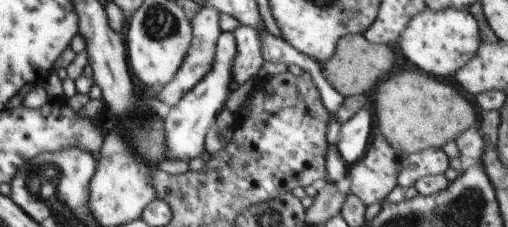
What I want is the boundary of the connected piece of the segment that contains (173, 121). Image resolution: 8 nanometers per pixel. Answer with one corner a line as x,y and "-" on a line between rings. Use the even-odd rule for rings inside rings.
222,32
217,39
214,61
206,75
182,97
176,107
171,107
164,120
165,159
190,161
205,151
205,137
218,114
225,108
232,83
232,61
236,55
236,43
232,33

